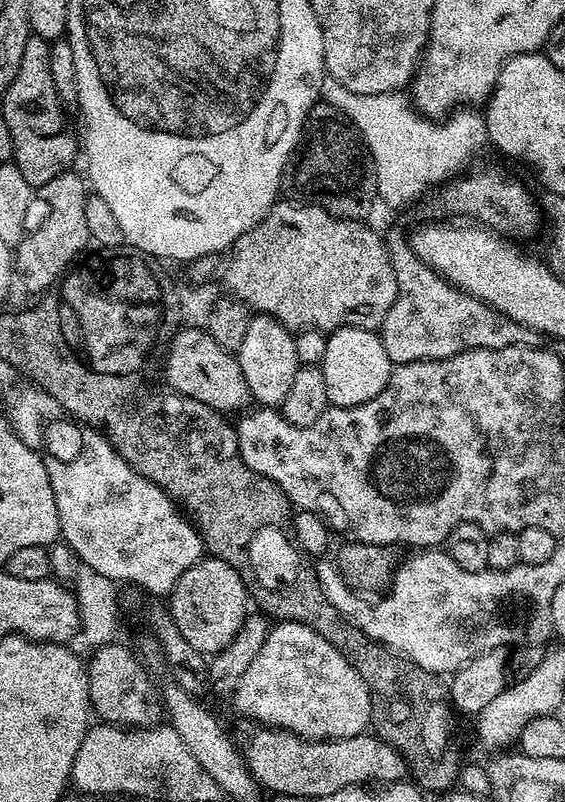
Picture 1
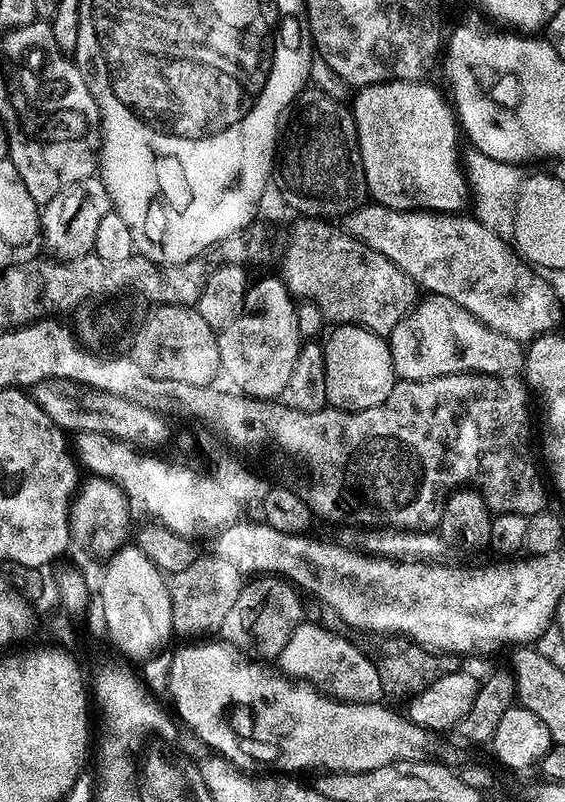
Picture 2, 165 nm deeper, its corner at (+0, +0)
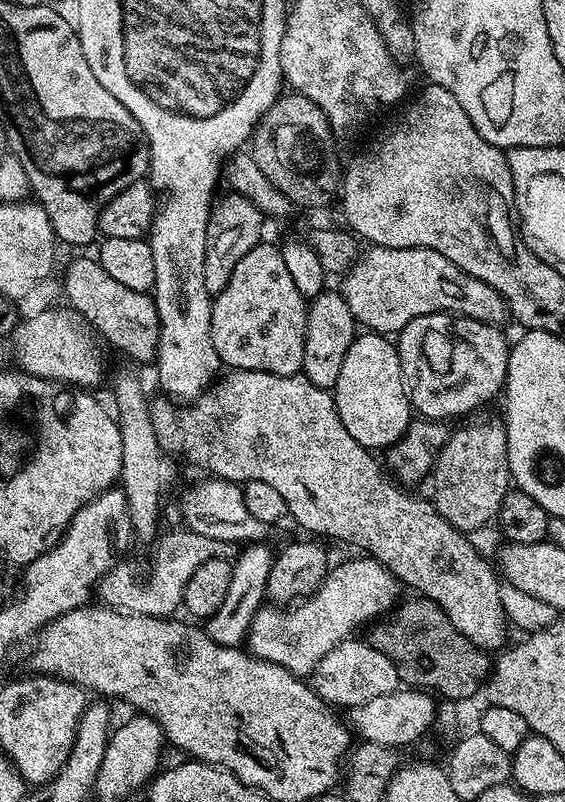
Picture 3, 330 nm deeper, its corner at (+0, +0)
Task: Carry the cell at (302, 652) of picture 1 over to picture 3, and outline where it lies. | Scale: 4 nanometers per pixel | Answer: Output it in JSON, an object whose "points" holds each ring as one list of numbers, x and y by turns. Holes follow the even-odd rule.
{"points":[[357,638,343,640,334,650,330,650,318,662,315,672,310,677,310,683,327,704,351,710,358,704,364,704,370,698,378,698,391,694,401,687,402,681,398,670,394,670,394,662,382,654,371,642,364,644]]}

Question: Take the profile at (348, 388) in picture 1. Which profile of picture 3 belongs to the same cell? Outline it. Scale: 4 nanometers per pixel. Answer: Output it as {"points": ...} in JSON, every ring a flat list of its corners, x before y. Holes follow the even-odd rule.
{"points":[[365,331,353,340,350,350,346,350,346,359,342,361,342,371,338,374,334,395,342,426,350,430,354,442,369,450,387,450,397,444,414,419,414,409,408,403,408,394,404,391,404,375,396,345,387,335,379,332]]}

